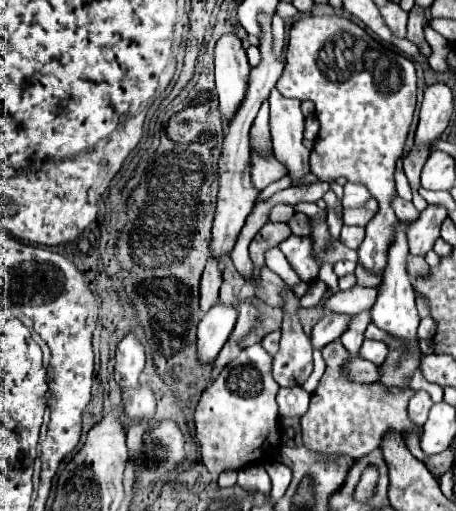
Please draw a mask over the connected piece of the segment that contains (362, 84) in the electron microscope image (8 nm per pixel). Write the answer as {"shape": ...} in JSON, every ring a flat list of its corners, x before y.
{"shape":[[307,16,307,18,301,18,297,22,291,24,289,28,289,44,287,44,287,52,285,52,285,70,281,74,281,78,277,80,275,88,287,96,287,98,299,98,299,100,311,100,315,104,315,114,321,122,321,130,319,130,319,138,315,140,315,146,313,146,313,152,311,152,311,172,319,176,319,180,337,180,339,176,345,176,349,182,361,182,369,188,371,196,379,202,379,216,373,216,373,220,370,220,365,227,365,240,363,244,357,248,357,264,365,266,367,272,371,274,379,274,383,272,385,264,387,264,387,250,389,250,389,244,393,240,393,226,397,224,397,216,393,214,393,208,391,208,391,200,395,196,395,180,393,180,393,172,395,172,395,162,397,158,403,154,403,148,405,148,405,140,407,140,407,132,409,132,409,126,411,126,411,120,413,120,413,112,415,112,417,102,417,75,415,66,409,58,405,58,403,54,395,52,395,50,387,50,383,44,375,42,361,26,357,26,353,20,349,18,343,18,343,16]]}

